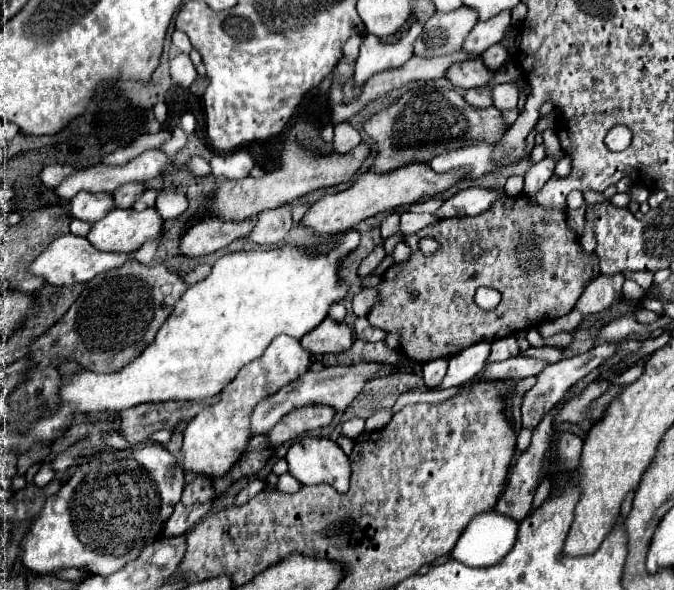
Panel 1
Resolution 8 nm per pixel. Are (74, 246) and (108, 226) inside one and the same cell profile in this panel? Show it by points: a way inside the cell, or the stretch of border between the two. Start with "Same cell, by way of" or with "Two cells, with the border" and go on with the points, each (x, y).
Two cells, with the border (85, 236), (87, 238), (87, 241), (89, 241), (89, 243), (92, 243), (93, 247), (95, 247), (95, 249), (99, 249), (99, 251), (133, 255)

